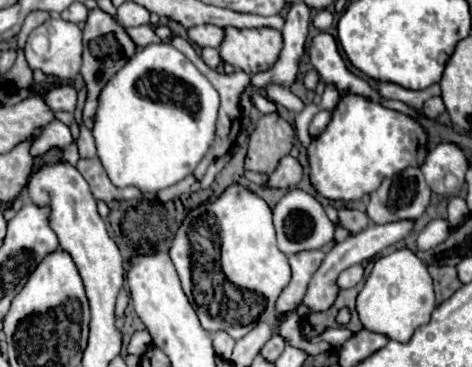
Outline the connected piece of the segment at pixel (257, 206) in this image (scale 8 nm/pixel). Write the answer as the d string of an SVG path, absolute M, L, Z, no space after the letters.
M228 186L222 196L216 200L216 202L206 202L202 204L196 212L192 212L184 224L180 226L180 230L176 232L176 238L172 242L172 248L170 248L170 258L178 270L178 276L180 276L180 282L182 282L182 288L186 292L186 296L190 298L192 306L198 308L196 300L194 300L194 294L192 294L192 260L190 260L190 232L194 230L196 226L196 218L198 216L212 216L216 220L216 226L218 226L218 234L220 234L220 268L226 276L228 282L232 282L236 288L242 288L242 290L252 290L264 298L260 298L258 306L250 306L250 320L226 320L226 318L210 318L208 312L200 312L200 322L206 330L210 332L216 332L216 330L224 330L228 332L234 340L240 340L244 338L256 324L260 322L268 322L272 316L274 316L274 304L276 304L276 298L280 296L280 292L284 290L284 286L290 282L290 264L288 264L288 258L284 254L280 254L278 246L276 246L276 232L274 232L274 224L272 224L272 212L268 208L268 204L252 194L250 190L242 188L242 186Z

